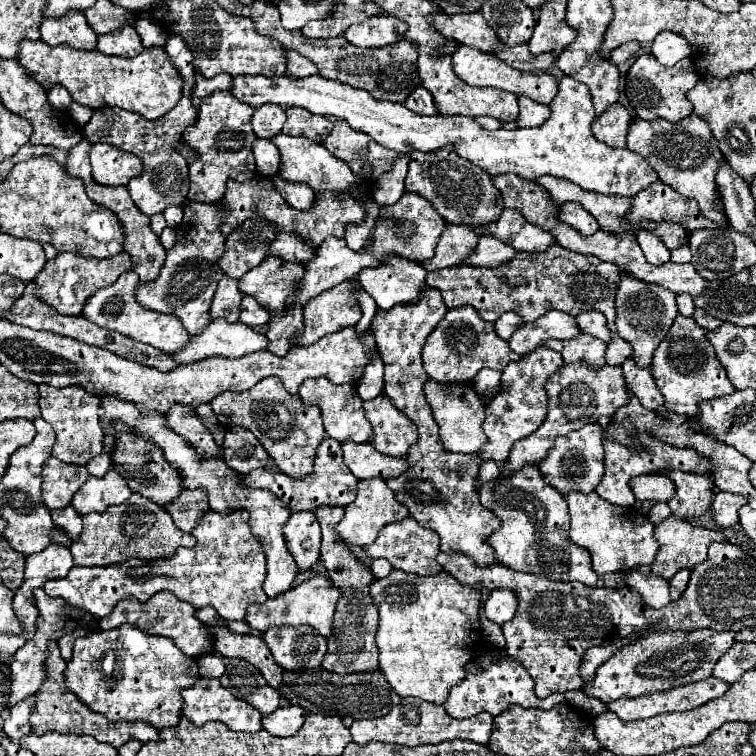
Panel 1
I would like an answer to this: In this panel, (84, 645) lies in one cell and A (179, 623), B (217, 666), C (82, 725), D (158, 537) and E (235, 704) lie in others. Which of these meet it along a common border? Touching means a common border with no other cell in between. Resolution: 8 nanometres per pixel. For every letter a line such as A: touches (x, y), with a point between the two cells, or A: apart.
A: touches (151, 634)
B: touches (197, 668)
C: touches (113, 721)
D: apart
E: touches (181, 696)

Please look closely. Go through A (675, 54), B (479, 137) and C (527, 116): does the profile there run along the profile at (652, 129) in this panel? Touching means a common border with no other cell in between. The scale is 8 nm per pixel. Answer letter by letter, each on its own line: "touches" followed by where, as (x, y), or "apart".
A: apart
B: touches (645, 160)
C: apart

